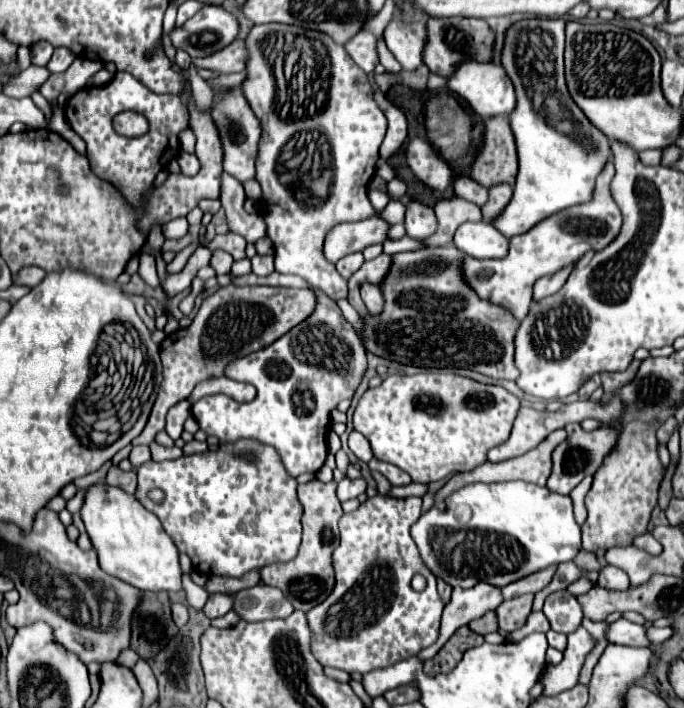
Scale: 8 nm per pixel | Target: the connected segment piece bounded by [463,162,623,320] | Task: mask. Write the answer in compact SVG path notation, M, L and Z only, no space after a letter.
M609 162L603 168L603 174L599 174L595 198L589 204L573 206L563 214L553 214L551 218L545 218L543 222L539 222L539 226L533 226L527 234L509 238L509 254L505 258L475 260L467 256L463 262L463 270L465 270L467 282L471 282L471 288L481 298L487 298L495 304L509 308L515 314L515 318L523 320L531 308L531 288L535 280L539 280L541 276L551 276L565 266L577 264L585 252L603 250L619 236L623 216L609 188L613 174L615 174L615 168Z

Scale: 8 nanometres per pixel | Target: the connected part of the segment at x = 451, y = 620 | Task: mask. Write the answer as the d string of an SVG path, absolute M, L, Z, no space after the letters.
M479 584L479 586L473 586L469 590L453 588L453 596L443 610L439 638L431 646L423 648L419 652L419 658L421 660L433 658L439 652L439 648L443 648L443 644L453 636L453 632L457 628L483 616L487 610L495 610L501 602L503 602L501 590L491 586L491 584Z

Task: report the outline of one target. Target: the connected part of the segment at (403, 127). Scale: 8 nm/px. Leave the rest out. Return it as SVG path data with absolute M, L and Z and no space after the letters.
M377 98L377 104L389 120L389 128L387 128L385 140L381 144L381 158L391 158L407 138L407 118L387 98Z

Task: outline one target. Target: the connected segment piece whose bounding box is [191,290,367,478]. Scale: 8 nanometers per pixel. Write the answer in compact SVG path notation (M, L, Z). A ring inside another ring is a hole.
M315 290L315 294L317 294L317 302L319 302L319 306L317 306L317 310L315 310L305 322L301 322L299 326L295 326L293 330L289 330L285 336L281 336L281 338L279 338L277 342L273 342L271 346L267 346L267 348L263 348L263 350L259 350L259 352L255 352L255 354L249 354L249 356L245 356L245 358L237 358L235 362L231 362L231 364L227 366L225 374L227 374L229 378L233 378L233 380L243 380L243 382L253 384L253 386L257 388L257 396L255 396L253 402L241 404L241 402L235 402L233 398L229 398L229 396L225 396L225 394L211 394L211 396L205 396L205 398L201 398L199 402L195 402L193 408L191 408L191 414L193 414L193 418L197 420L199 428L201 428L207 436L211 436L211 434L217 436L221 444L237 442L237 440L241 440L241 438L251 438L251 440L257 440L257 442L261 442L261 444L273 446L273 448L277 450L277 454L279 454L279 458L281 458L285 470L287 470L293 478L297 478L299 474L305 474L305 472L315 474L315 472L325 464L325 458L327 458L327 432L329 432L329 424L331 424L329 412L331 412L341 400L353 396L353 392L355 392L355 388L359 386L359 380L361 380L361 376L363 376L363 372L365 372L365 368L367 368L365 350L363 350L361 342L357 340L357 334L355 334L353 326L351 326L351 324L349 324L349 326L345 324L345 318L341 316L341 310L339 310L339 306L335 304L335 300L331 300L331 298L323 296L323 294L319 294L317 290Z

